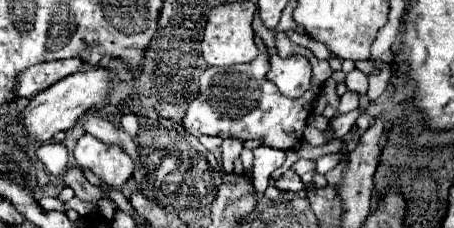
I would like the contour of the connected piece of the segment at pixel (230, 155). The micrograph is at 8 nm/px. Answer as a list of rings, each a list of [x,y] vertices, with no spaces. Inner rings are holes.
[[[225,138],[221,150],[223,150],[223,168],[225,170],[233,170],[233,162],[241,154],[243,142],[239,138]]]

